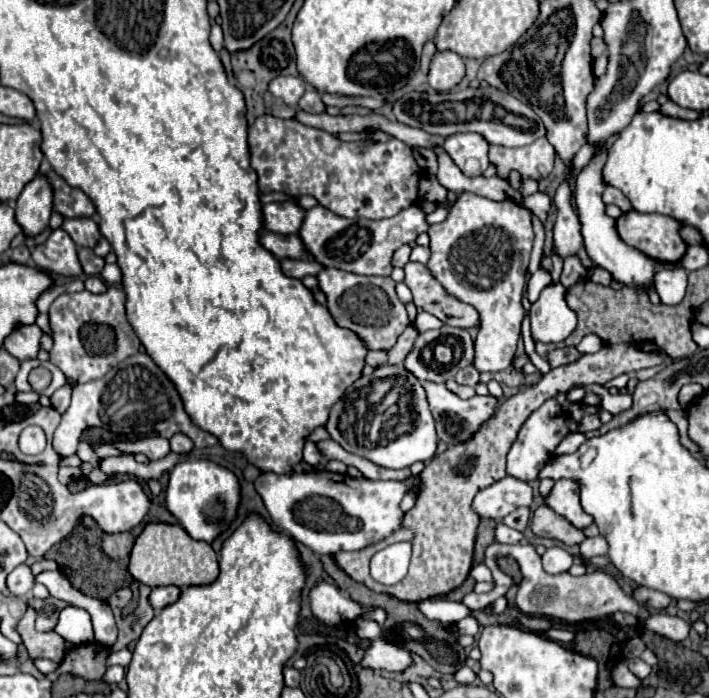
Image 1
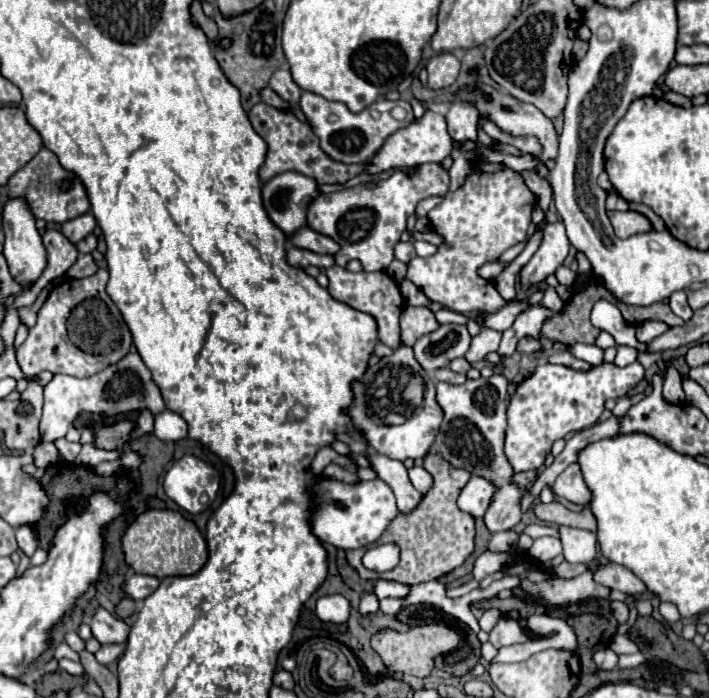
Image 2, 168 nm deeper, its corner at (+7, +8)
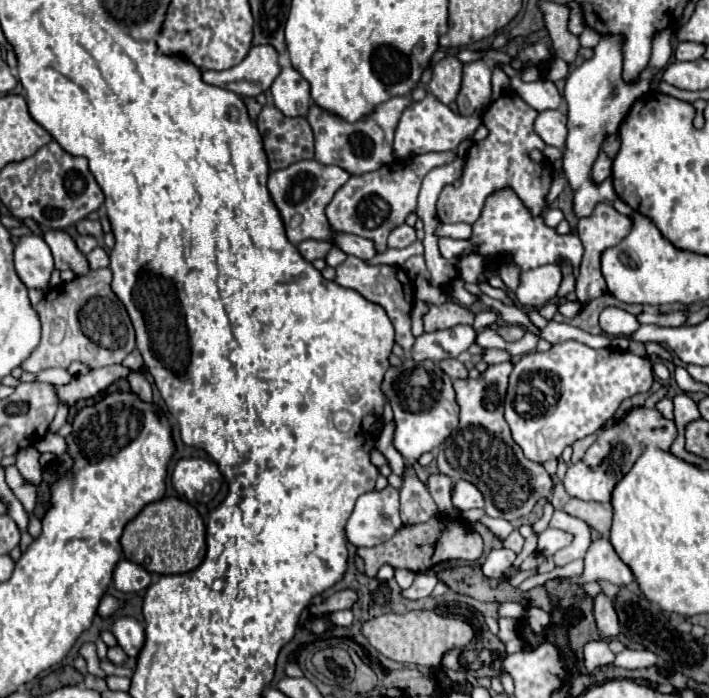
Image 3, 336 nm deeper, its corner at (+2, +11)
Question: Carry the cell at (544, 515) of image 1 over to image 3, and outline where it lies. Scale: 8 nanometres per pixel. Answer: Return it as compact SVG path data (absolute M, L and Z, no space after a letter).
M570 499L562 507L562 511L586 521L592 529L596 529L602 535L608 535L608 531L610 531L610 521L612 521L610 503L594 503L594 501L588 503L588 501L580 501L580 499Z

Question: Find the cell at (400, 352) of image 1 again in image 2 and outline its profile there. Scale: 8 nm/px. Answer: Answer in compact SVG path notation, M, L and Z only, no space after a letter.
M405 306L401 314L401 340L405 346L413 346L417 338L433 332L439 328L439 322L435 314L429 308L415 308L415 306Z

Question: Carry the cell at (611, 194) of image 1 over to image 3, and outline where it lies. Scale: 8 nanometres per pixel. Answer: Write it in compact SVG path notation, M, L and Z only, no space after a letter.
M600 153L598 155L598 161L594 163L594 169L592 169L592 177L596 183L602 183L604 179L608 179L612 175L612 161L606 153Z

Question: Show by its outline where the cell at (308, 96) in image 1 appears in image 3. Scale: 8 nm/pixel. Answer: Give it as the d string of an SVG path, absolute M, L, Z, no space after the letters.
M392 97L386 103L378 105L372 113L364 115L362 119L348 123L346 119L332 115L330 111L310 105L308 109L308 123L314 131L316 139L316 161L324 165L338 165L346 169L352 175L362 175L374 169L380 169L382 165L392 161L392 139L394 139L394 129L398 125L400 113L410 105L412 101L408 97Z

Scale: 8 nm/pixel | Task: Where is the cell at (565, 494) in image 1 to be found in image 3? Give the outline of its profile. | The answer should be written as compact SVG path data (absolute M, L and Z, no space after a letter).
M634 407L612 429L602 431L578 463L568 467L566 477L564 477L564 487L570 497L582 499L582 501L610 501L610 493L612 493L614 485L634 465L634 461L638 459L638 455L642 451L642 445L654 443L654 445L662 445L662 449L668 451L670 445L674 443L674 439L676 439L674 421L666 421L664 417L658 417L658 413L654 413L654 409Z

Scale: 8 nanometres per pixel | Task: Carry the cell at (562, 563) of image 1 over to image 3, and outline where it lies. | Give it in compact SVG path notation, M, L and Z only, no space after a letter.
M548 527L538 537L538 553L544 555L544 557L552 557L556 551L564 549L566 545L570 545L570 541L572 541L570 533L562 533L560 529Z

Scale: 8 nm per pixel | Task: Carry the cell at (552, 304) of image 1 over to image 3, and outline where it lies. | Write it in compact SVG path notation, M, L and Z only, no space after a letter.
M486 349L482 357L484 357L484 361L486 361L488 365L510 361L510 353L508 353L508 351L504 351L504 349Z

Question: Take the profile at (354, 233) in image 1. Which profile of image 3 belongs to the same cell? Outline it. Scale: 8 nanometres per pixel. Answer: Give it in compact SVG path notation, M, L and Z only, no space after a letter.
M426 153L418 157L410 157L400 163L384 165L382 169L364 173L364 175L352 175L350 181L342 187L342 201L336 197L326 207L328 223L334 231L352 233L358 237L364 237L374 243L378 253L384 253L388 249L386 239L392 229L402 225L410 213L416 213L416 201L418 191L422 185L422 179L428 171L448 165L456 159L456 153Z

